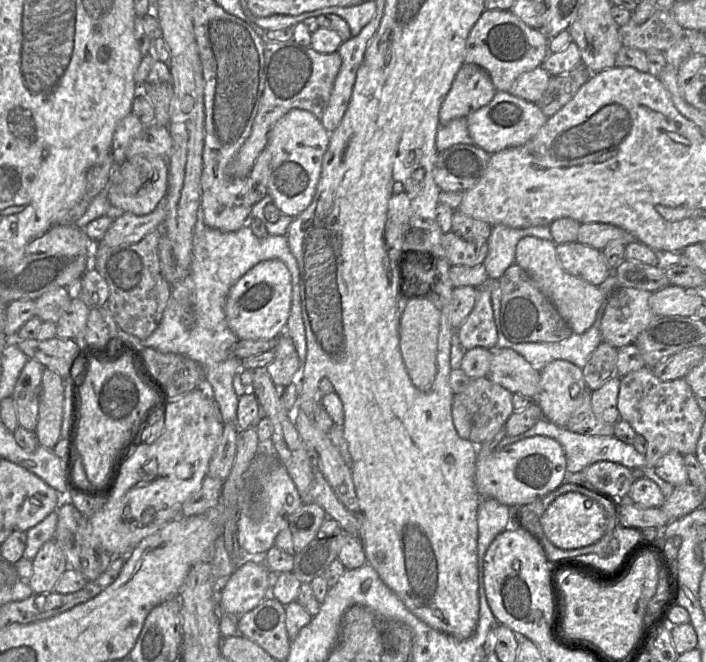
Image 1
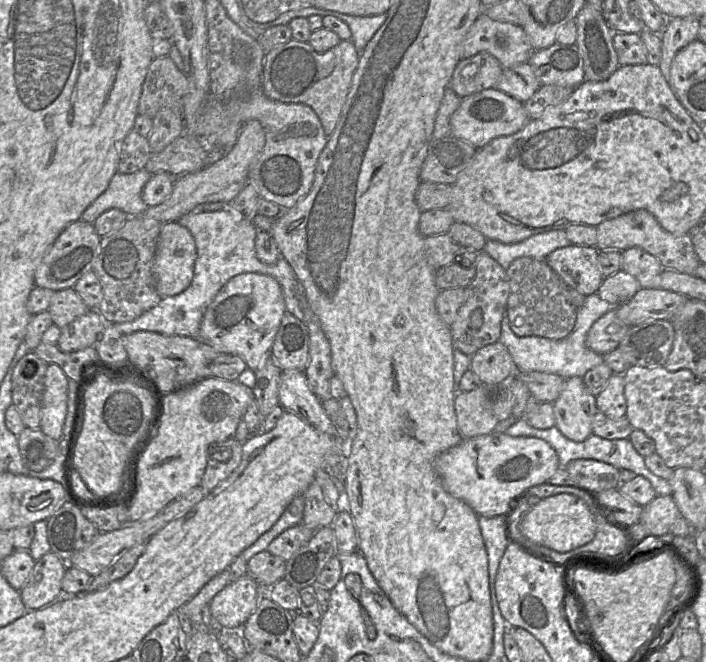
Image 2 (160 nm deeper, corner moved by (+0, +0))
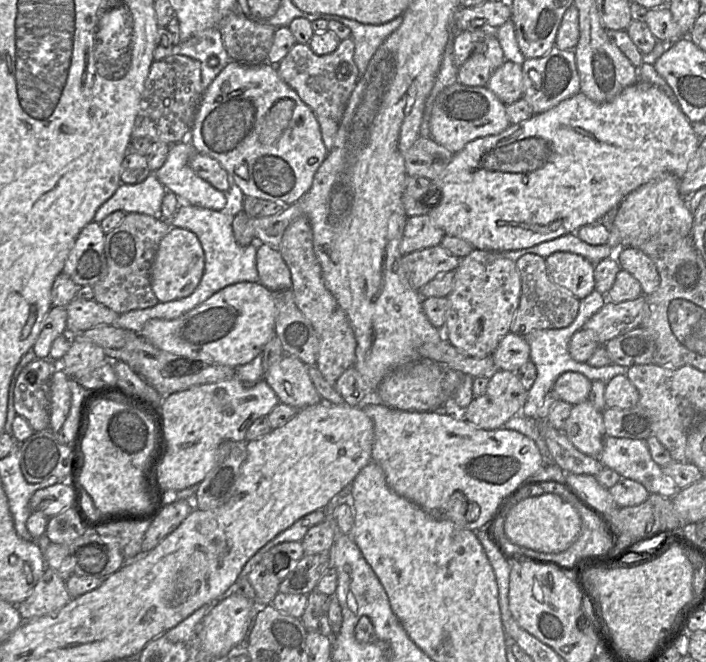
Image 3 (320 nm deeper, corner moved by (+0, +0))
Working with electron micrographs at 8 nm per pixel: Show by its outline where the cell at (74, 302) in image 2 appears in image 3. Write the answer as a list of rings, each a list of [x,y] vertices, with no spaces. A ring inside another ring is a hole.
[[[74,299],[67,306],[66,332],[80,334],[98,326],[113,325],[119,314],[93,300]]]

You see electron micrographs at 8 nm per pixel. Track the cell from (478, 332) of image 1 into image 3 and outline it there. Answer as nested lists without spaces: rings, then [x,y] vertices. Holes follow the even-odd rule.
[[[474,249],[455,269],[453,288],[447,295],[444,337],[468,356],[492,355],[502,337],[511,332],[520,294],[521,280],[516,262],[504,257],[502,252]]]

